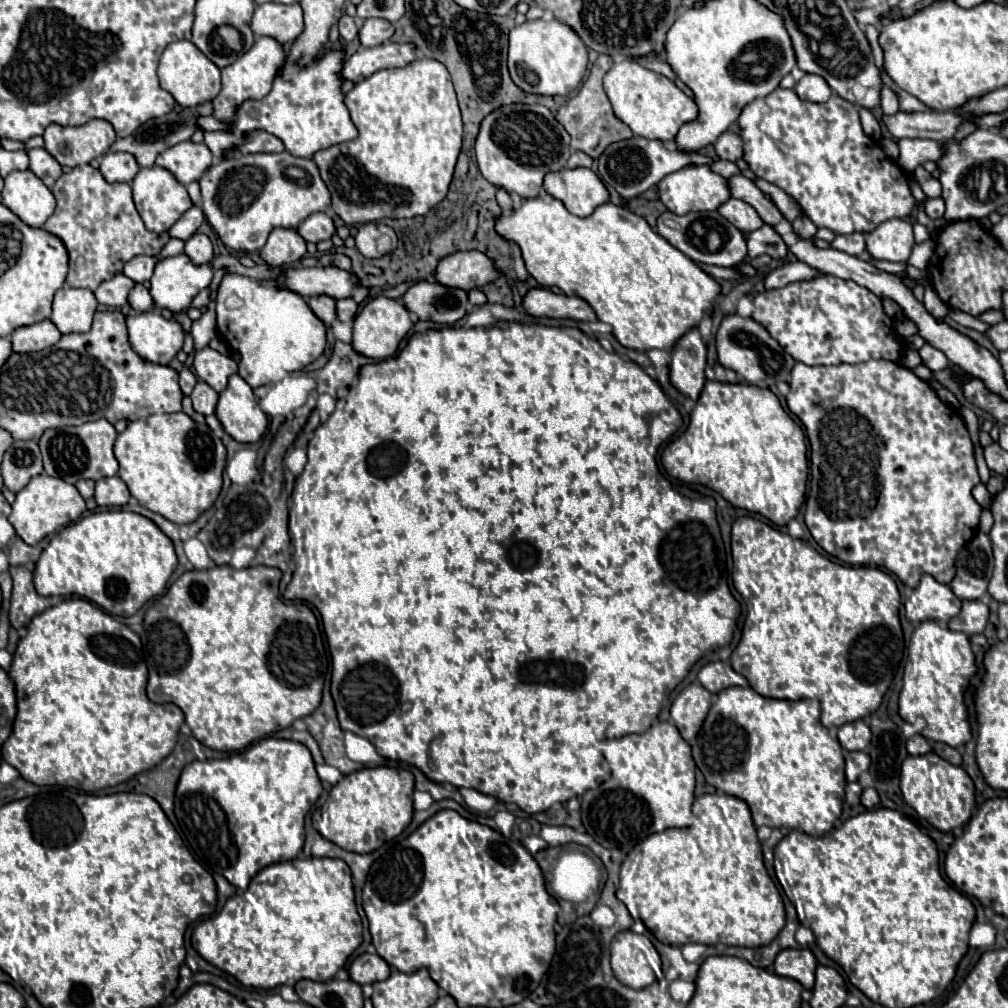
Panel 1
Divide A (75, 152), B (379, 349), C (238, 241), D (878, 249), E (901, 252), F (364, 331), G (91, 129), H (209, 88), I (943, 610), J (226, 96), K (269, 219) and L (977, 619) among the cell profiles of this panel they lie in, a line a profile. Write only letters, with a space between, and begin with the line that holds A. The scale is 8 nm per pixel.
A G
B F
C K
D E
H
I
J
L

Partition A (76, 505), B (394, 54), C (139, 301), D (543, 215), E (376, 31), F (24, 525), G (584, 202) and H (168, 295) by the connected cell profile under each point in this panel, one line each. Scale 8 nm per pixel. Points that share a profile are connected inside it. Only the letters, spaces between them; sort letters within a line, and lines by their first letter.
A F
B
C
D
E
G
H

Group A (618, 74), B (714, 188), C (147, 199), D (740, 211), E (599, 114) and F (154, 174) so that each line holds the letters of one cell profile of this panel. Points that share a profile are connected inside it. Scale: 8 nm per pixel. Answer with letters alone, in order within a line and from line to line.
A
B
C F
D
E

